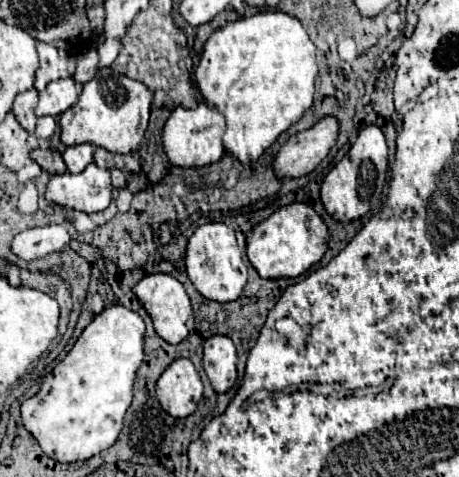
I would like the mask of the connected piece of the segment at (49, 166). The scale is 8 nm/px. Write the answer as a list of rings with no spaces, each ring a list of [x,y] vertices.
[[[38,147],[30,153],[30,157],[44,169],[48,171],[50,175],[62,175],[66,173],[66,165],[62,161],[62,155],[56,151],[56,149],[50,149],[50,147]]]

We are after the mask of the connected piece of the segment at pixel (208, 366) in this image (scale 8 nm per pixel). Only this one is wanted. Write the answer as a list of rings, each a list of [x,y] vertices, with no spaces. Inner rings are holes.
[[[218,335],[204,343],[204,371],[216,393],[226,393],[236,383],[236,359],[232,339]]]

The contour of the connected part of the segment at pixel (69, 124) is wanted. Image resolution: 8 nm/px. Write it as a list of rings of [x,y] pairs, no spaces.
[[[110,67],[98,69],[94,79],[90,79],[84,85],[80,101],[62,113],[60,139],[68,147],[90,143],[110,153],[132,153],[138,149],[146,133],[152,99],[154,93],[144,83],[138,83],[122,73],[116,73]]]

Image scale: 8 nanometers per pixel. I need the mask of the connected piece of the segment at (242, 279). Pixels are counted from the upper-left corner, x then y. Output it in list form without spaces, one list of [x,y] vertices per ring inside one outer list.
[[[206,223],[194,231],[186,249],[186,273],[194,287],[210,301],[230,303],[236,301],[248,281],[248,269],[242,261],[242,253],[236,243],[234,229],[224,223]]]

